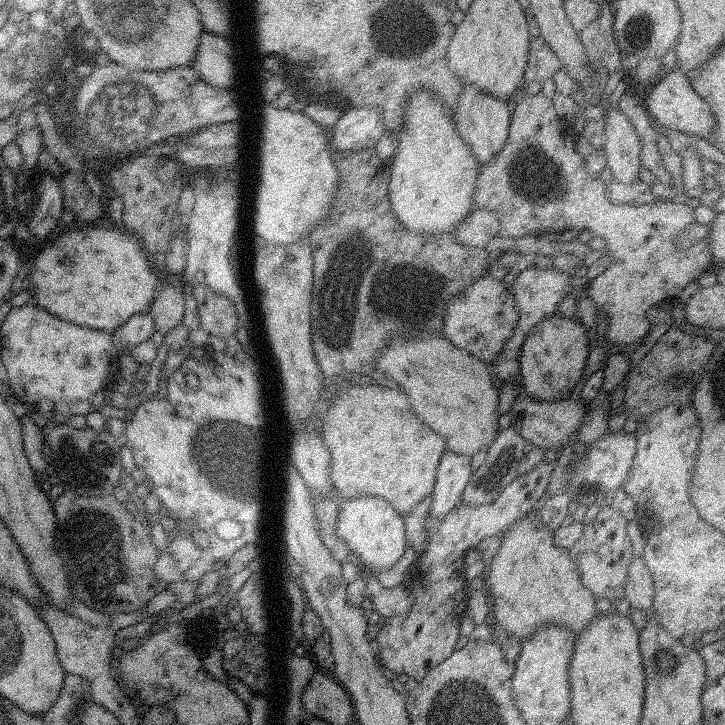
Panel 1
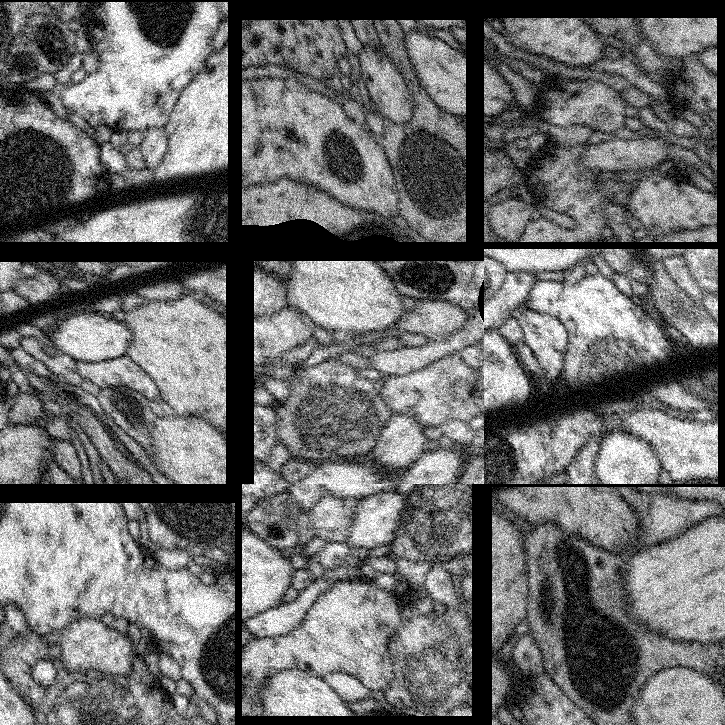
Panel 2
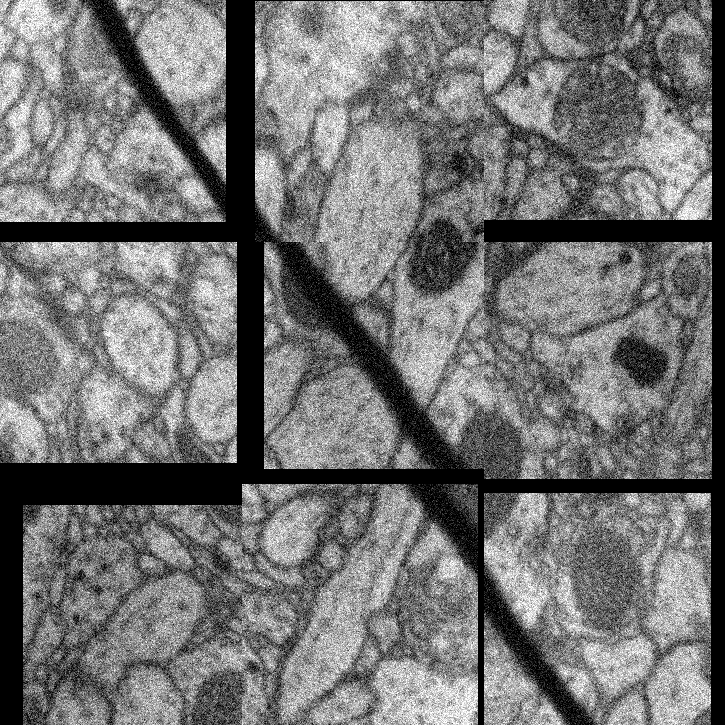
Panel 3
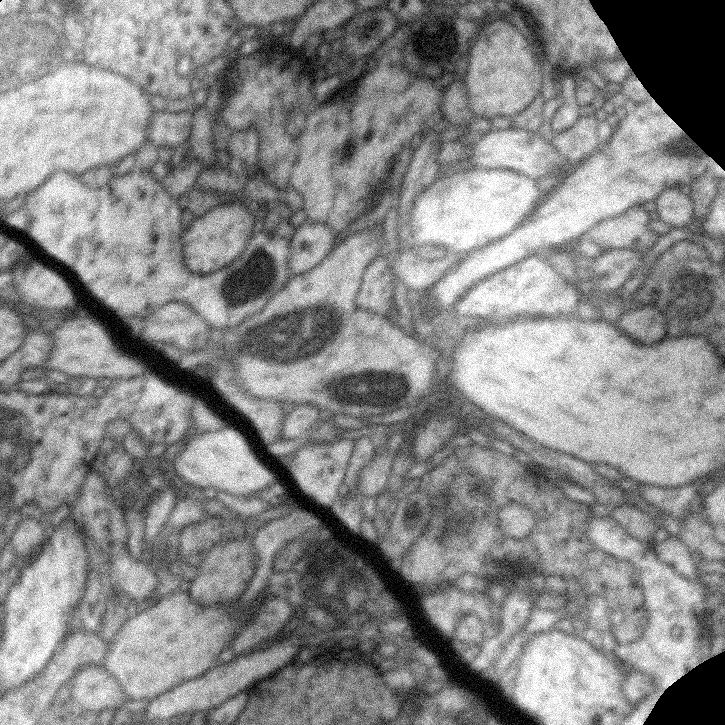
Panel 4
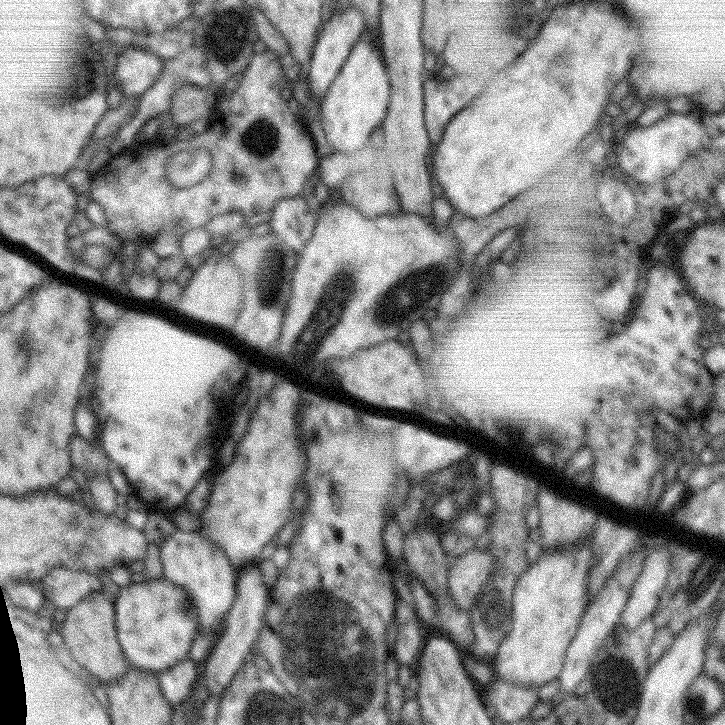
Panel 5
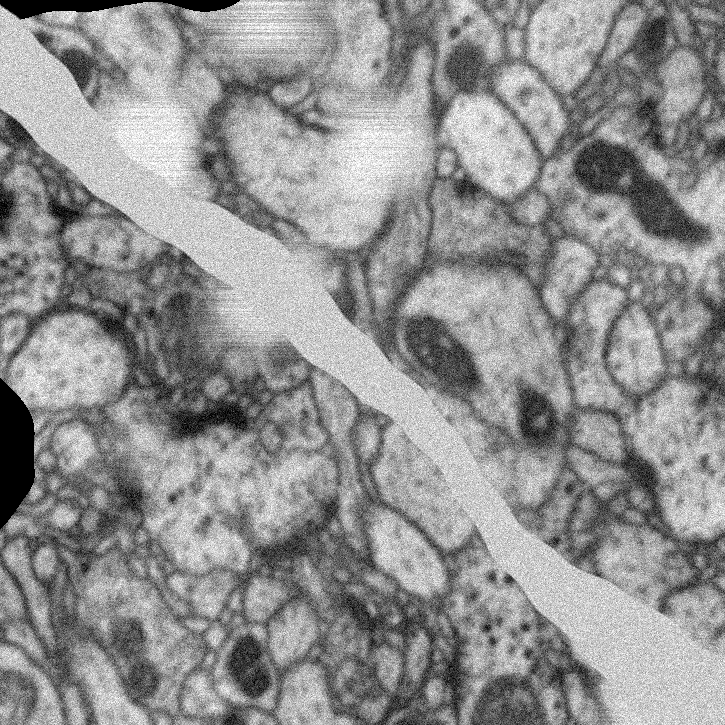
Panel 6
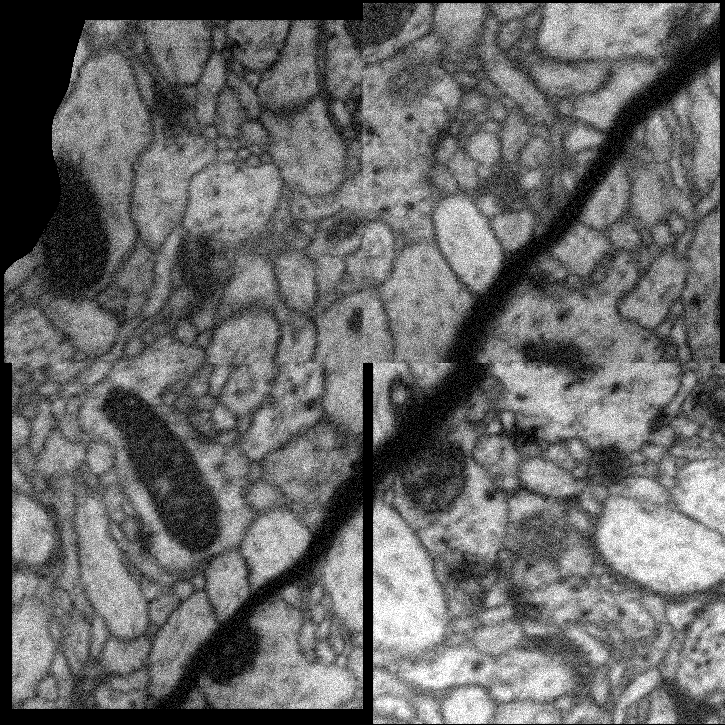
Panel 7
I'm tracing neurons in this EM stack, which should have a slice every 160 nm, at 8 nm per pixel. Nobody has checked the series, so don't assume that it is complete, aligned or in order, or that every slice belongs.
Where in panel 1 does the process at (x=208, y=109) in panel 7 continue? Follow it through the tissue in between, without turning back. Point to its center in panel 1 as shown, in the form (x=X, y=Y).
(x=640, y=584)

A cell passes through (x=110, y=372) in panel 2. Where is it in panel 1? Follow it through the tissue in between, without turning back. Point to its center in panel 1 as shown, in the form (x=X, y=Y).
(x=453, y=476)

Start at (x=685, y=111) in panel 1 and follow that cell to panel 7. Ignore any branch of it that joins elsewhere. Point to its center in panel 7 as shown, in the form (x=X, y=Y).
(x=30, y=534)

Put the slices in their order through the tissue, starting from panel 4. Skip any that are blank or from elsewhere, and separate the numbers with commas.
4, 5, 6, 7, 1, 3, 2

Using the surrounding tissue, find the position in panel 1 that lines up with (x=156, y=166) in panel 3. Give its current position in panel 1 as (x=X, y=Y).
(x=545, y=206)

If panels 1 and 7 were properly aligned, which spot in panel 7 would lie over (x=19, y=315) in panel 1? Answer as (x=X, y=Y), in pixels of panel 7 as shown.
(x=721, y=535)

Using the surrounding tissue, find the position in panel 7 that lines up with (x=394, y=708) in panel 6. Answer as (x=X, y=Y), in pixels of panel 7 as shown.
(x=549, y=129)

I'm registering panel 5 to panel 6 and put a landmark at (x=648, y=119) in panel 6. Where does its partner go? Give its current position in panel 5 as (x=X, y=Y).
(x=220, y=104)

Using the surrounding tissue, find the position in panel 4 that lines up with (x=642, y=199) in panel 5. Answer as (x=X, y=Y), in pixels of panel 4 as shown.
(x=548, y=538)

